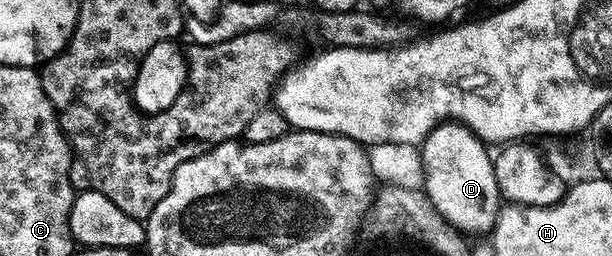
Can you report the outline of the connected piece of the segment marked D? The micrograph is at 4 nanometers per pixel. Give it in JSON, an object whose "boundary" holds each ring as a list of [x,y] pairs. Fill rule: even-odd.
{"boundary":[[[455,120],[436,126],[419,147],[424,166],[423,191],[438,212],[463,232],[491,231],[500,214],[502,195],[494,176],[493,155],[477,134]]]}

